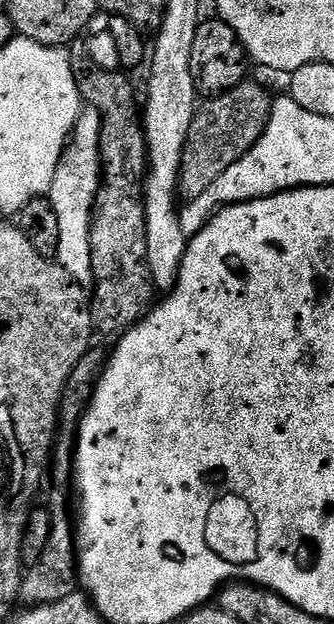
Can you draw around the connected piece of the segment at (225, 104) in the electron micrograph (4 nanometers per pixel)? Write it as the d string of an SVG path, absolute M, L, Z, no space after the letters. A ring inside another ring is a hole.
M253 80L242 82L236 88L229 90L227 94L219 94L217 98L203 101L197 107L190 135L184 148L182 171L178 181L181 197L183 199L201 199L202 194L208 192L208 188L212 188L212 184L216 184L216 180L220 180L220 176L224 176L224 172L228 172L228 168L232 168L232 164L239 162L257 144L260 136L266 131L273 107L274 102L272 97L270 98L269 92L260 83L253 82Z

